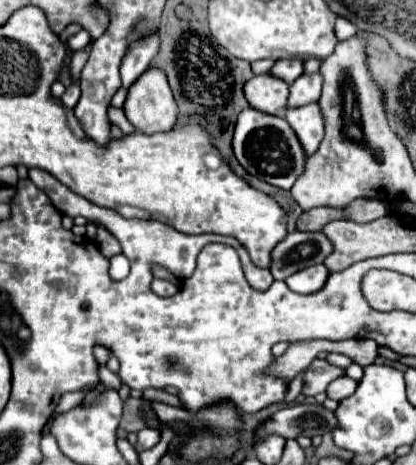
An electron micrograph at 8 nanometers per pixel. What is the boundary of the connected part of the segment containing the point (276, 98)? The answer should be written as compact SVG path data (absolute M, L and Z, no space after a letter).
M256 75L246 83L244 93L252 109L268 115L282 115L288 99L288 83L272 75Z

